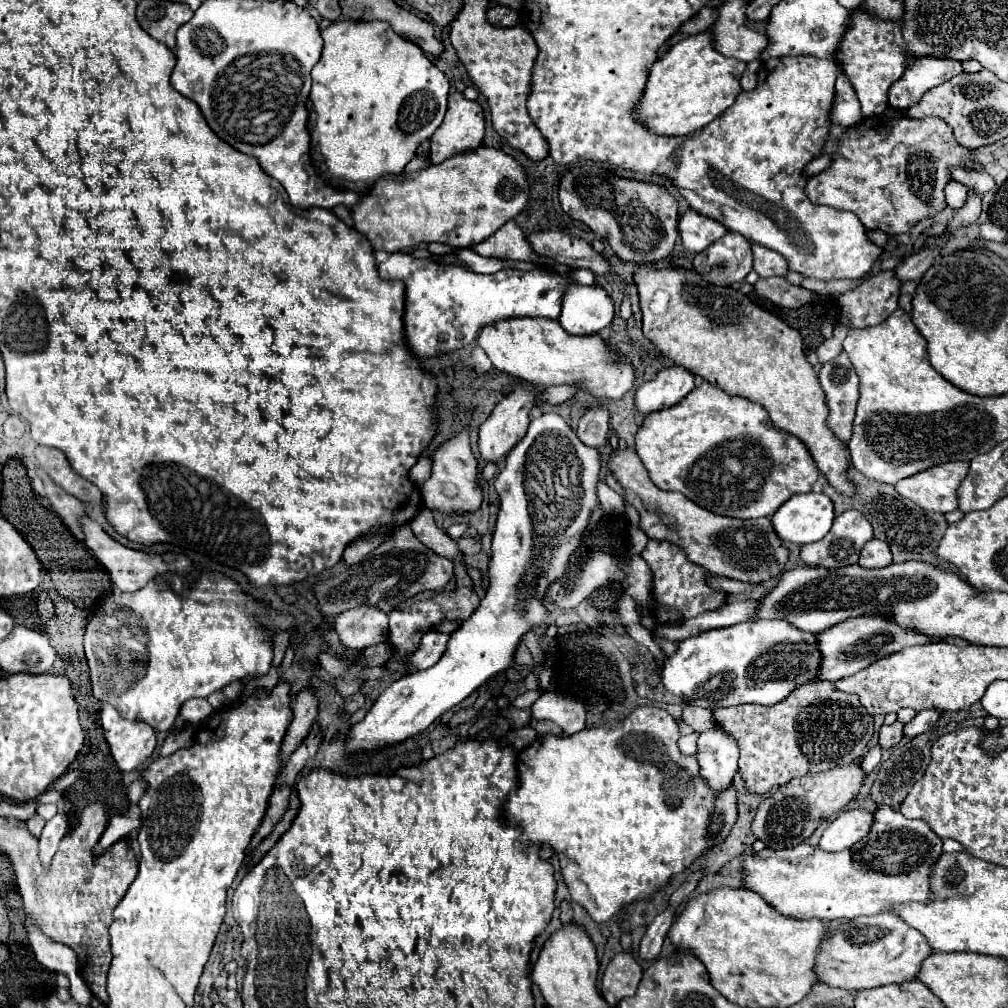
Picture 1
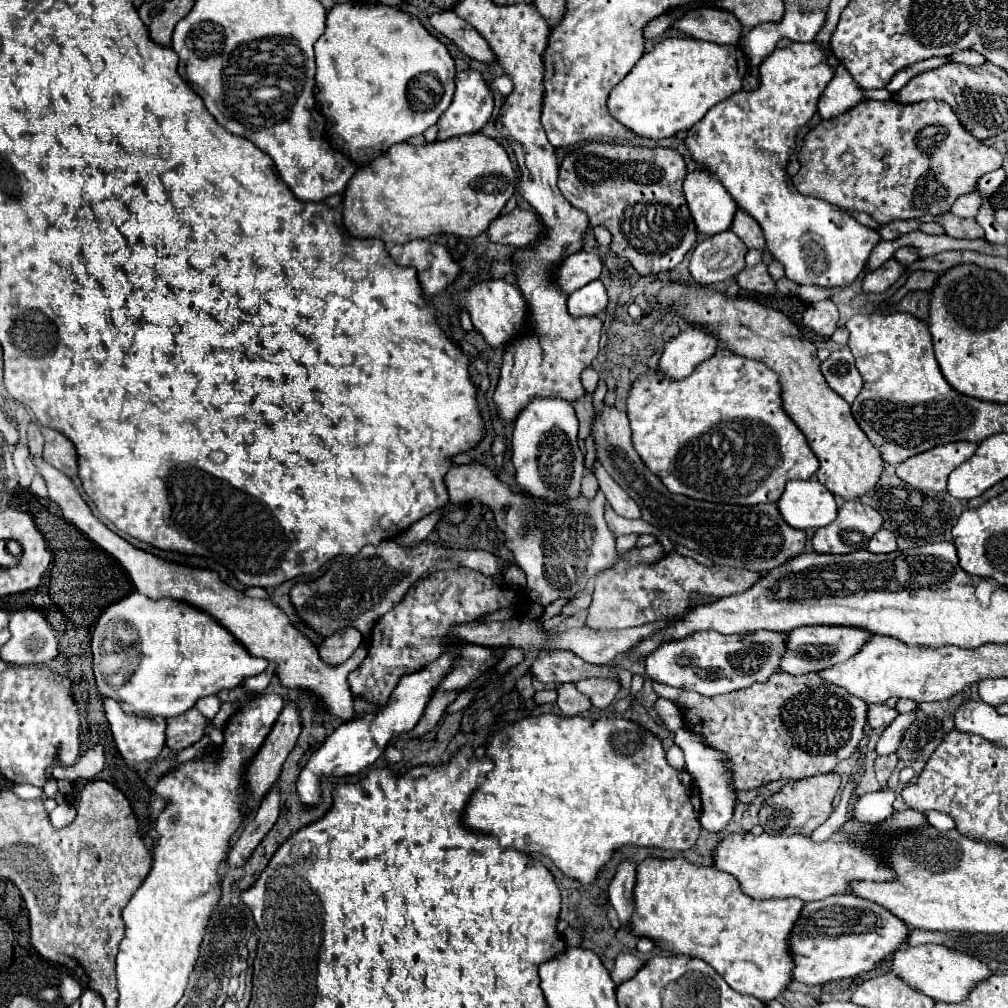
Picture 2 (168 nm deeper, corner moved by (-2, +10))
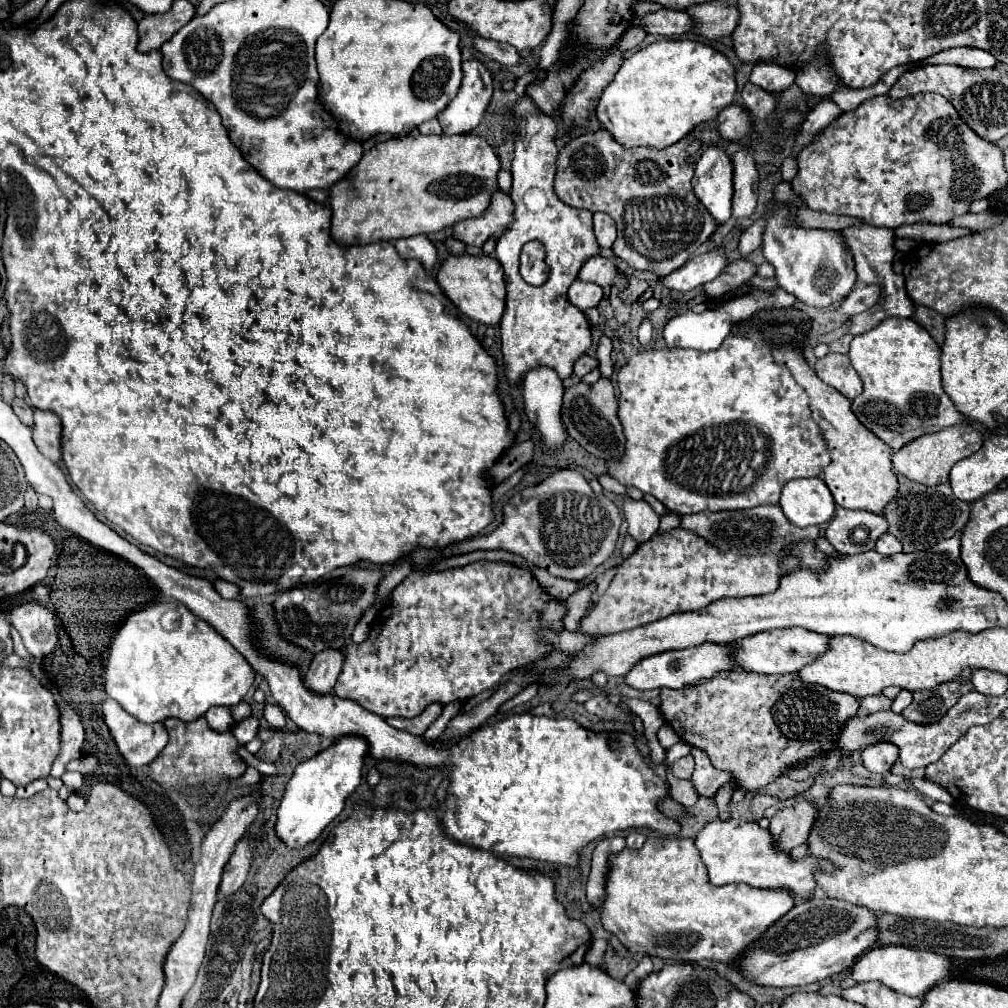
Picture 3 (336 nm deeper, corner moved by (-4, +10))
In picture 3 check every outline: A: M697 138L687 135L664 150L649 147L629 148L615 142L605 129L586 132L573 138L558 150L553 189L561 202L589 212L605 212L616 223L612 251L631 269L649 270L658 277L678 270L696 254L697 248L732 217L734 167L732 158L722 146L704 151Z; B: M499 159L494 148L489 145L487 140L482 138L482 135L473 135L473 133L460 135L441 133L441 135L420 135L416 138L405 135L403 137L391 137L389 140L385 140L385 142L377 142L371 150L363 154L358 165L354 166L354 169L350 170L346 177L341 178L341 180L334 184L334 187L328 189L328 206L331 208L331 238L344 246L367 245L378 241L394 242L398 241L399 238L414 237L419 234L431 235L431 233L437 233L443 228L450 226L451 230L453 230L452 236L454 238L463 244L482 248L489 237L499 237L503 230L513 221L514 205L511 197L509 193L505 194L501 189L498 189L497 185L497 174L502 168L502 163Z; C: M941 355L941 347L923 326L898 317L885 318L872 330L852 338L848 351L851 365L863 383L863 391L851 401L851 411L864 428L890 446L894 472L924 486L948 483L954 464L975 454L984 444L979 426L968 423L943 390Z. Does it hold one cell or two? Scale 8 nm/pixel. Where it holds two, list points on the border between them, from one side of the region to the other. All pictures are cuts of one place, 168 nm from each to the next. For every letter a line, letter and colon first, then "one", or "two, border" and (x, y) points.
A: two, border (702, 151), (695, 161), (691, 186), (694, 196), (719, 225)
B: two, border (498, 189), (491, 195), (490, 202), (484, 212), (478, 216), (459, 220), (452, 227)
C: two, border (966, 422), (963, 421), (917, 436), (893, 452)

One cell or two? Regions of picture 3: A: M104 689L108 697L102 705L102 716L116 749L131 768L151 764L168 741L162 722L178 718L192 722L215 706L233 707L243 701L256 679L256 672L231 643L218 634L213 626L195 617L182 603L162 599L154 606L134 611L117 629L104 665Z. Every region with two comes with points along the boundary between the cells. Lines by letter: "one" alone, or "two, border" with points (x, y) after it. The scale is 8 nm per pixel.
A: two, border (108, 697), (112, 697), (140, 721), (147, 724), (161, 723)

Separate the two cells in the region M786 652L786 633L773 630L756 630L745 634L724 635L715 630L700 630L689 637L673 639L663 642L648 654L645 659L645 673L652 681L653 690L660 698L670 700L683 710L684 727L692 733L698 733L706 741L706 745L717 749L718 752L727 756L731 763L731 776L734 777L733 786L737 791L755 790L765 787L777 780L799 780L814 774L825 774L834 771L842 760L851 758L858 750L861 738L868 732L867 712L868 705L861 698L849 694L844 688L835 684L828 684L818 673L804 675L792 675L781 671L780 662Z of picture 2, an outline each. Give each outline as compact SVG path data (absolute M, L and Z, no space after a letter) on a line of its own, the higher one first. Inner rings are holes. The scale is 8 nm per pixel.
M700 630L689 637L663 642L645 659L645 673L652 681L666 686L697 692L702 696L730 694L734 690L749 688L752 684L768 682L773 674L781 671L780 662L786 652L786 633L773 630L756 630L745 634L724 635L715 630Z
M779 671L768 682L711 697L662 682L653 681L652 687L660 698L670 700L683 710L685 729L698 733L706 745L727 756L737 791L763 788L777 780L793 781L832 772L842 760L851 758L868 732L867 703L844 688L828 684L818 673L795 676Z

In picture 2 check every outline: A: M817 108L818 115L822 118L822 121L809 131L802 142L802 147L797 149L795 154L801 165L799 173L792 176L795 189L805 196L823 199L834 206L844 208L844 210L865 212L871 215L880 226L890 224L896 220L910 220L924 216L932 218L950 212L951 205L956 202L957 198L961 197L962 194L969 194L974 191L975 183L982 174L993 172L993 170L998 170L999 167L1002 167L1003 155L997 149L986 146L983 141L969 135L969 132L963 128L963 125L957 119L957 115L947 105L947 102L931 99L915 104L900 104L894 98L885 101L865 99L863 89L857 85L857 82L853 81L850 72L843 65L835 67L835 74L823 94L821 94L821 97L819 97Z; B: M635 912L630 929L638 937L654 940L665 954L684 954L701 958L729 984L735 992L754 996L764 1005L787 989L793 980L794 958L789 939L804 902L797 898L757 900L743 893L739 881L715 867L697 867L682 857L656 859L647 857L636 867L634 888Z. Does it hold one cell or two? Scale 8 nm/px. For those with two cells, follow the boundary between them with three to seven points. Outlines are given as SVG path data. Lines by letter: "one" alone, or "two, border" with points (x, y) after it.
A: two, border (866, 99), (859, 101), (839, 115), (822, 119)
B: one

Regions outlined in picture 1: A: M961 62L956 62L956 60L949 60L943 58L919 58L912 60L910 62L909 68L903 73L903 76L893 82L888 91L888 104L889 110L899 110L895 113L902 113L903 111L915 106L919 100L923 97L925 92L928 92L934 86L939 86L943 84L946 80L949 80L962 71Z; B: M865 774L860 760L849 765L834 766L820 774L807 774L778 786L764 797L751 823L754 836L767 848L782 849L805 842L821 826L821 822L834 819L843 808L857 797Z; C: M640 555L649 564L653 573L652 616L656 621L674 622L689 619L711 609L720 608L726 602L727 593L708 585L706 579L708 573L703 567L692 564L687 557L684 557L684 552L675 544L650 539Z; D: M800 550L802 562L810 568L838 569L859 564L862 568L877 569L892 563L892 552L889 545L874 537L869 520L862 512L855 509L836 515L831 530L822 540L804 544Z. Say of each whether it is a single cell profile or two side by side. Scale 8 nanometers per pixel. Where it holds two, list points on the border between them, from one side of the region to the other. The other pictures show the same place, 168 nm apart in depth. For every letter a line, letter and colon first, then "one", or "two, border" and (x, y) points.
A: one
B: one
C: one
D: two, border (873, 536), (859, 552), (858, 563)

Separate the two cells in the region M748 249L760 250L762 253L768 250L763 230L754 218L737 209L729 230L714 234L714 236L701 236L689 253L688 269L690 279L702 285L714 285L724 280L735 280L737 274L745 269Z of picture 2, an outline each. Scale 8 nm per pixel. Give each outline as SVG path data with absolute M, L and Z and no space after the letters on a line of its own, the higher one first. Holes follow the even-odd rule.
M737 209L730 229L737 234L738 238L741 238L741 241L745 242L747 249L760 250L762 253L768 250L761 226L743 209Z
M731 229L714 236L701 236L689 253L690 279L702 285L735 280L746 267L747 251L745 242Z

